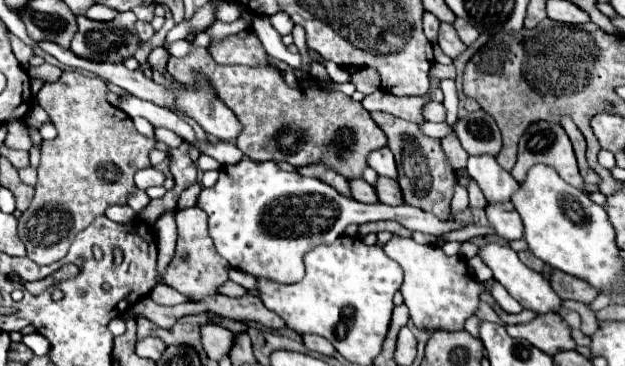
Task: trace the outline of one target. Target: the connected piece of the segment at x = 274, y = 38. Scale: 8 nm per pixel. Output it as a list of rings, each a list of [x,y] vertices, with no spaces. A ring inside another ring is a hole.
[[[255,17],[255,33],[257,33],[257,37],[261,39],[265,51],[271,57],[289,63],[295,69],[303,67],[301,55],[286,50],[287,47],[283,44],[283,37],[275,31],[275,27],[269,21],[269,17]]]

